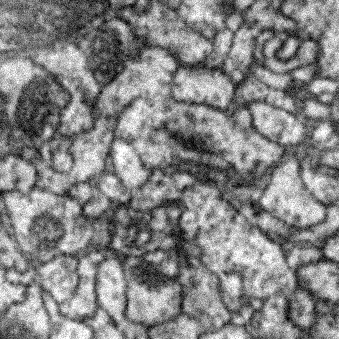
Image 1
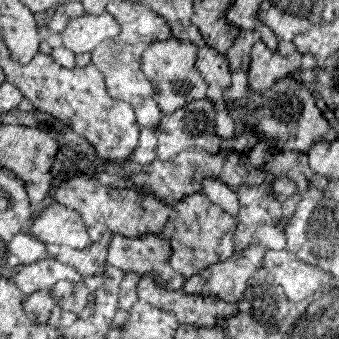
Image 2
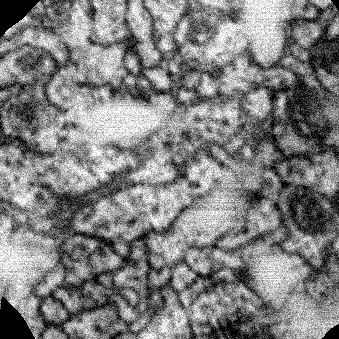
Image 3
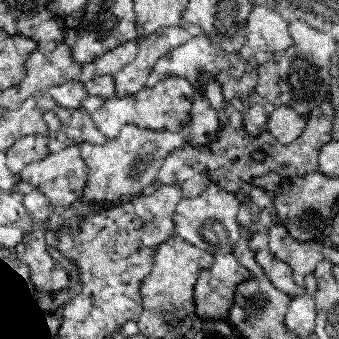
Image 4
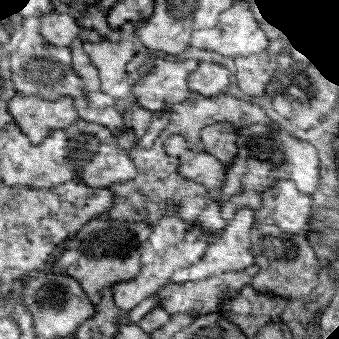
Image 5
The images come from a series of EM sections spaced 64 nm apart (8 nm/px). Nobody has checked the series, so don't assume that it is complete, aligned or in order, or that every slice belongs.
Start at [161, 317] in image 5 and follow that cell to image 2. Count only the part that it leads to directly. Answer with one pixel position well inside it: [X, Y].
[127, 297]

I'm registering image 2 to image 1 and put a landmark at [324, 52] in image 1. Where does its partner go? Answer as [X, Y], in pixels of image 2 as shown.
[25, 304]

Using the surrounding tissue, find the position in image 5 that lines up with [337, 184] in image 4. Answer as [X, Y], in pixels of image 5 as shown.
[190, 64]

